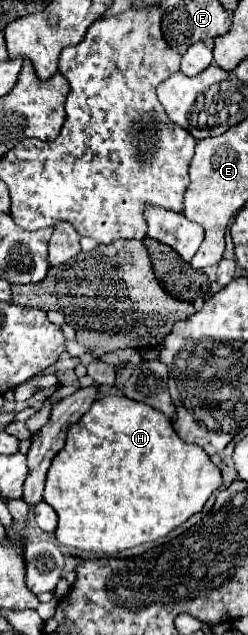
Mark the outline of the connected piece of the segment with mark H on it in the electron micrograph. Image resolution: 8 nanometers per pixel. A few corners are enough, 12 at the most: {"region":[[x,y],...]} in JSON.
{"region":[[104,396],[52,458],[60,544],[110,556],[222,474],[164,414]]}

